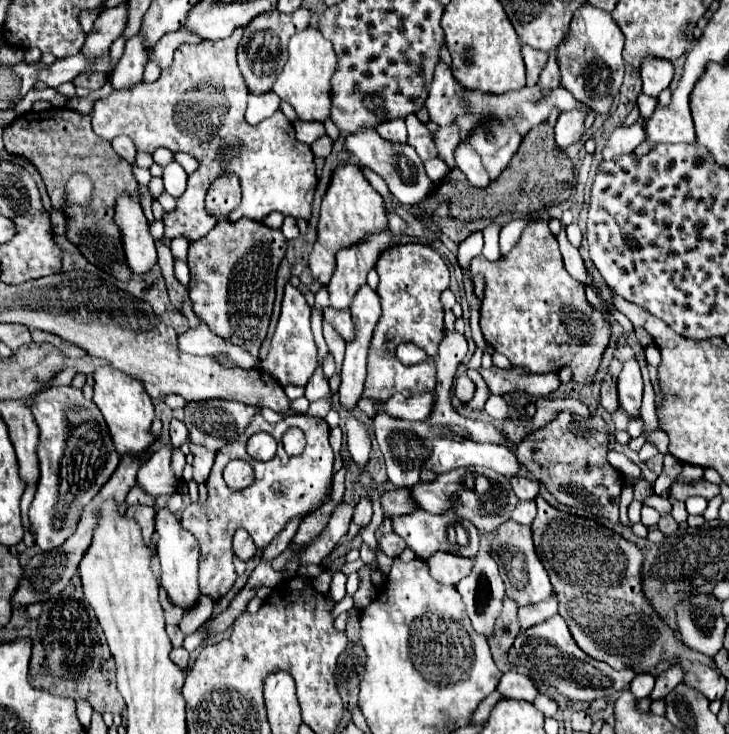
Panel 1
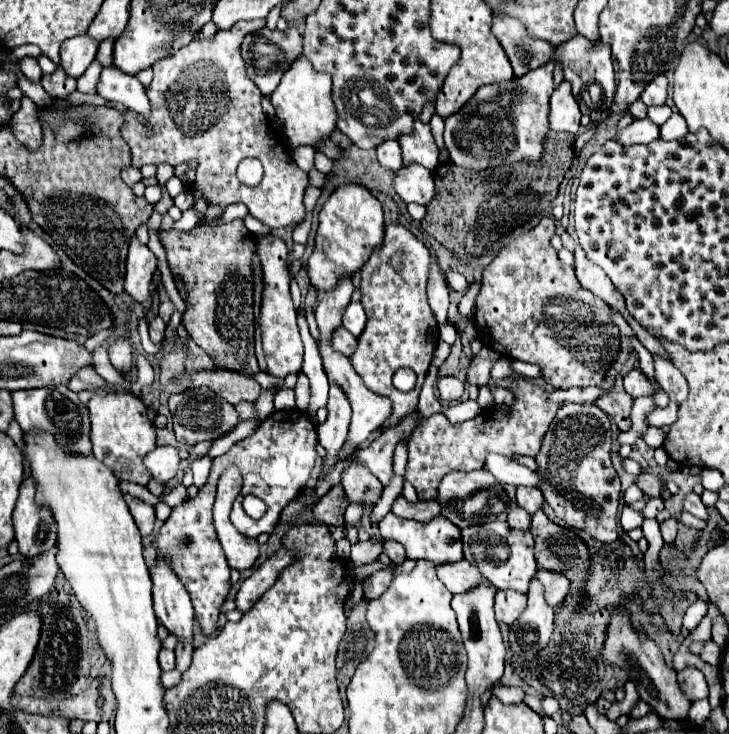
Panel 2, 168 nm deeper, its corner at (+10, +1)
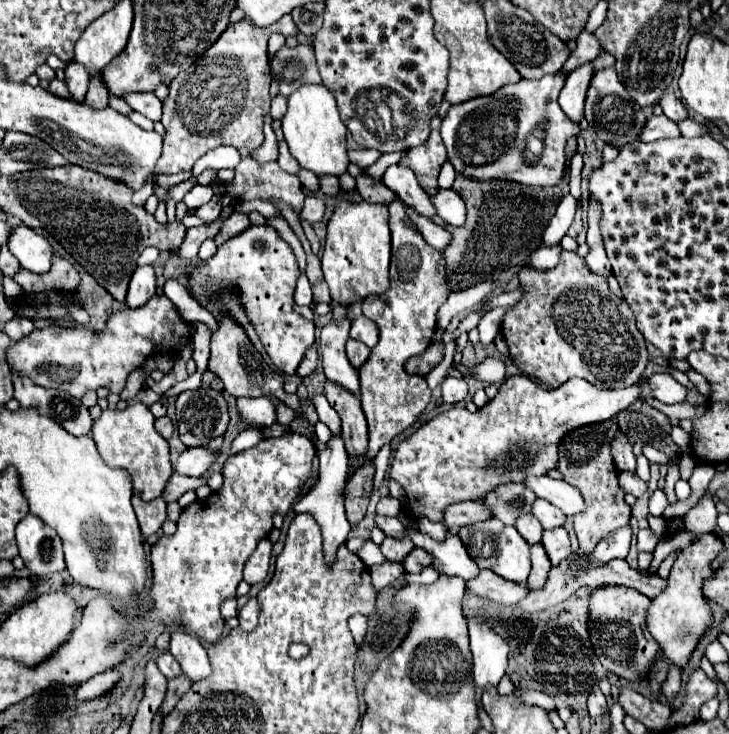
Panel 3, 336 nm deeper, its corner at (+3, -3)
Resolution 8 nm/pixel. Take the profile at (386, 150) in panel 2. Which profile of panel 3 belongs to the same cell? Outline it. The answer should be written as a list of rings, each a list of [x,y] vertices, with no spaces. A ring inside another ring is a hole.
[[[403,164],[389,166],[383,176],[383,184],[391,188],[405,204],[415,208],[419,214],[429,216],[429,218],[435,214],[435,208],[431,206],[427,192],[419,186],[415,172],[409,172]]]

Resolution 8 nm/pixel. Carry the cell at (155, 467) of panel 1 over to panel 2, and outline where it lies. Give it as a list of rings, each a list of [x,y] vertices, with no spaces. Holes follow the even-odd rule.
[[[158,446],[156,450],[152,450],[144,458],[144,464],[146,464],[146,468],[152,472],[152,476],[156,480],[168,482],[178,472],[180,456],[178,456],[178,450],[172,448],[172,446]]]

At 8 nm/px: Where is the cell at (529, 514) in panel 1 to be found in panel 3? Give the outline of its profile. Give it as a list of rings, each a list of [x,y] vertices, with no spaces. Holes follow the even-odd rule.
[[[523,514],[521,518],[517,518],[515,522],[515,528],[519,530],[519,534],[529,542],[529,544],[535,544],[535,542],[541,542],[541,534],[543,534],[543,528],[539,524],[539,520],[533,516],[533,514]]]

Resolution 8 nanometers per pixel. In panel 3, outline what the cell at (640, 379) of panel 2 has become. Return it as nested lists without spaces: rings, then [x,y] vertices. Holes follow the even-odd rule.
[[[653,374],[653,376],[649,376],[647,384],[649,384],[651,392],[653,392],[653,398],[657,398],[663,404],[677,404],[677,402],[685,400],[687,388],[681,386],[669,374]]]

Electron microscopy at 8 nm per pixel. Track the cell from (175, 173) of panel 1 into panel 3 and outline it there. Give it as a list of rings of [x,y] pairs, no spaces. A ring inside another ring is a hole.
[[[195,184],[195,186],[185,194],[183,202],[187,204],[187,208],[197,210],[199,206],[207,204],[207,202],[213,198],[213,194],[215,194],[215,192],[213,192],[211,186],[199,186],[199,184]]]

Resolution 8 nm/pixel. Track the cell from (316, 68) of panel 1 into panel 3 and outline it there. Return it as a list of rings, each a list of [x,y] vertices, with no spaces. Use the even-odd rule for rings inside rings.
[[[303,84],[287,98],[287,112],[281,118],[281,128],[285,134],[285,142],[289,144],[289,152],[299,162],[301,168],[319,174],[339,176],[347,170],[347,148],[345,134],[347,128],[339,118],[335,96],[325,84]]]

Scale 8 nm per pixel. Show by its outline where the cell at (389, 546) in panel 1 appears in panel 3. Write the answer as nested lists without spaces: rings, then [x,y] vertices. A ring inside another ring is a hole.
[[[413,548],[411,550],[411,554],[407,554],[405,558],[403,558],[403,568],[405,568],[405,572],[421,572],[421,568],[425,568],[425,566],[429,566],[431,564],[431,556],[425,552],[425,550],[419,550],[419,548]]]

